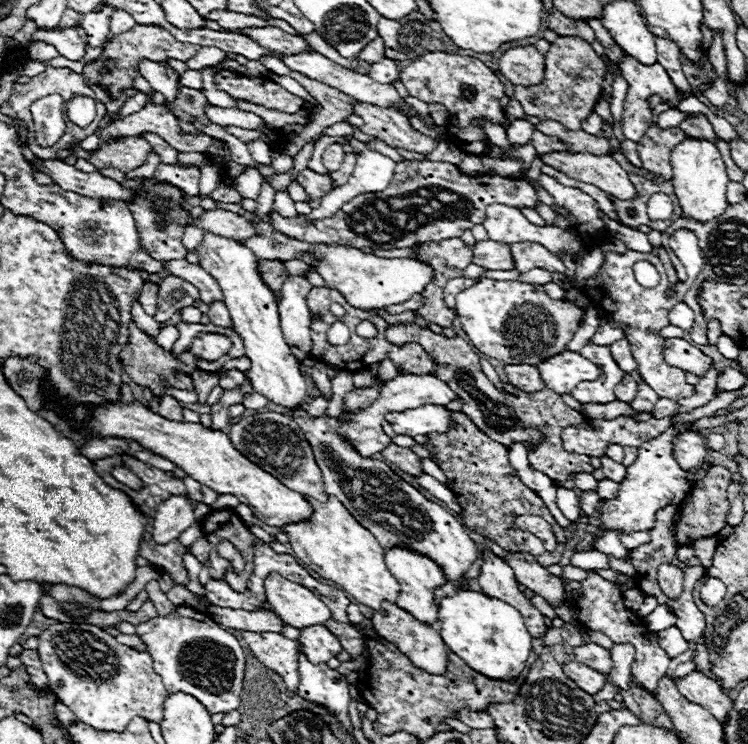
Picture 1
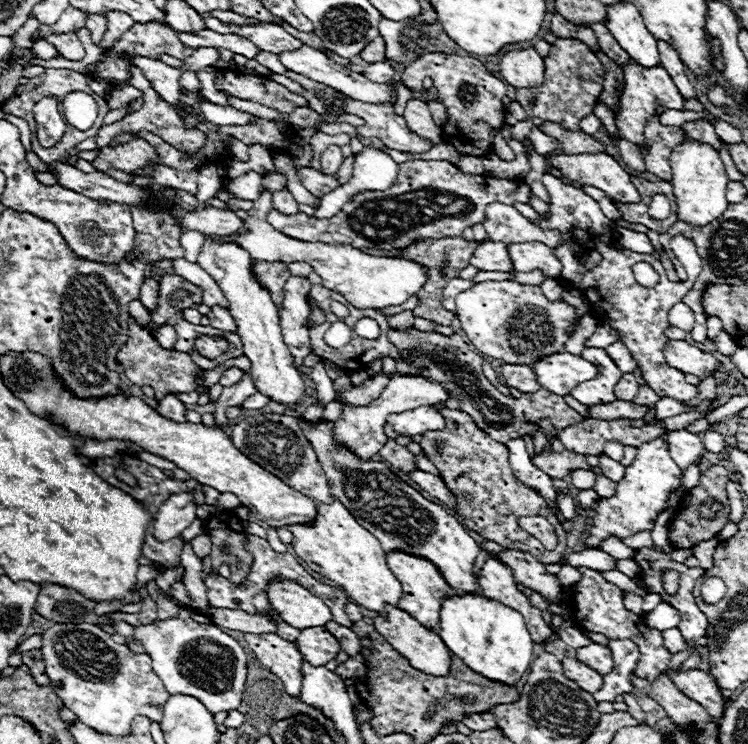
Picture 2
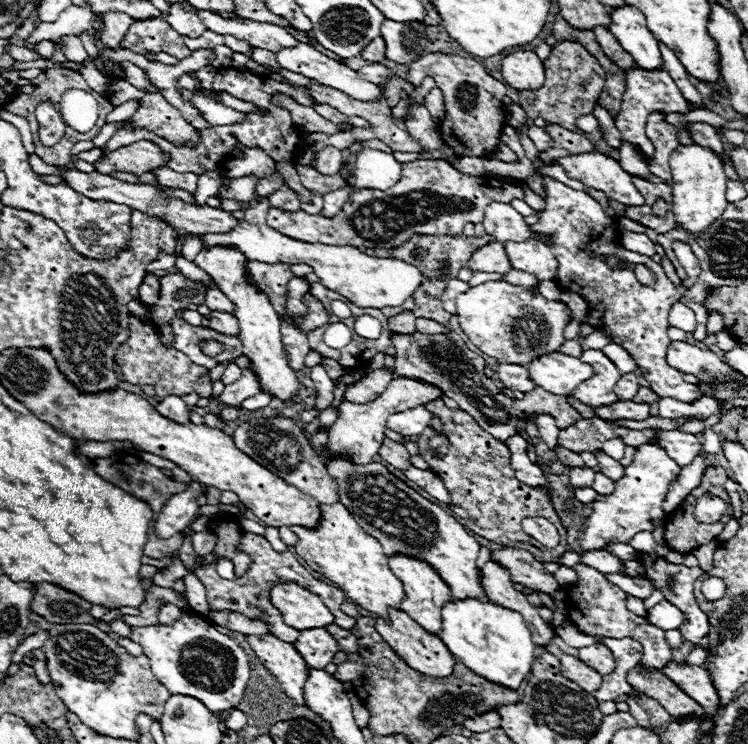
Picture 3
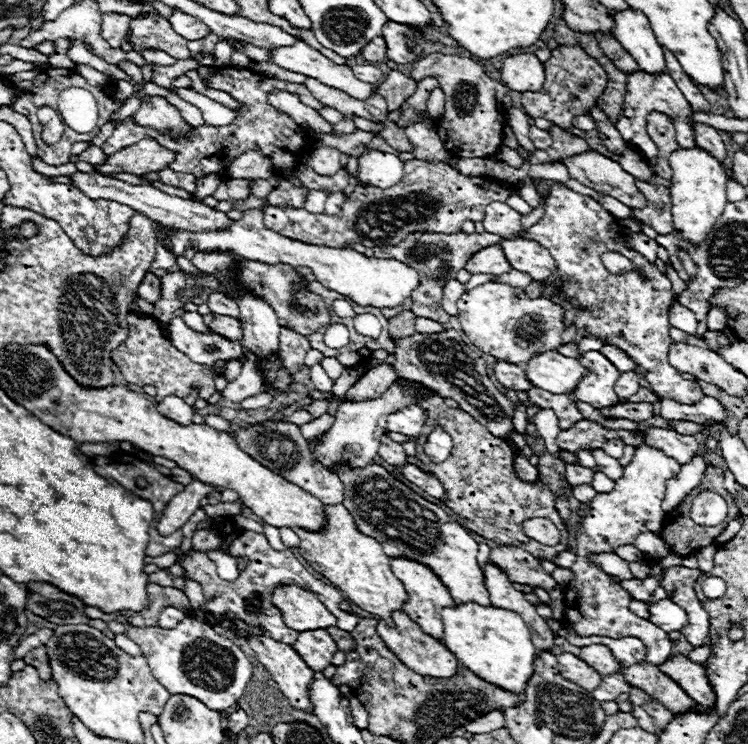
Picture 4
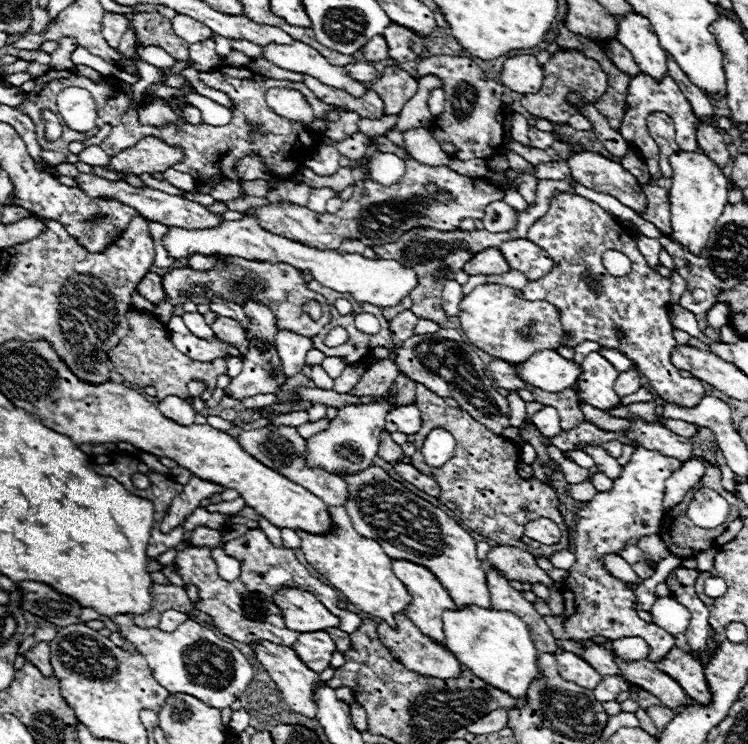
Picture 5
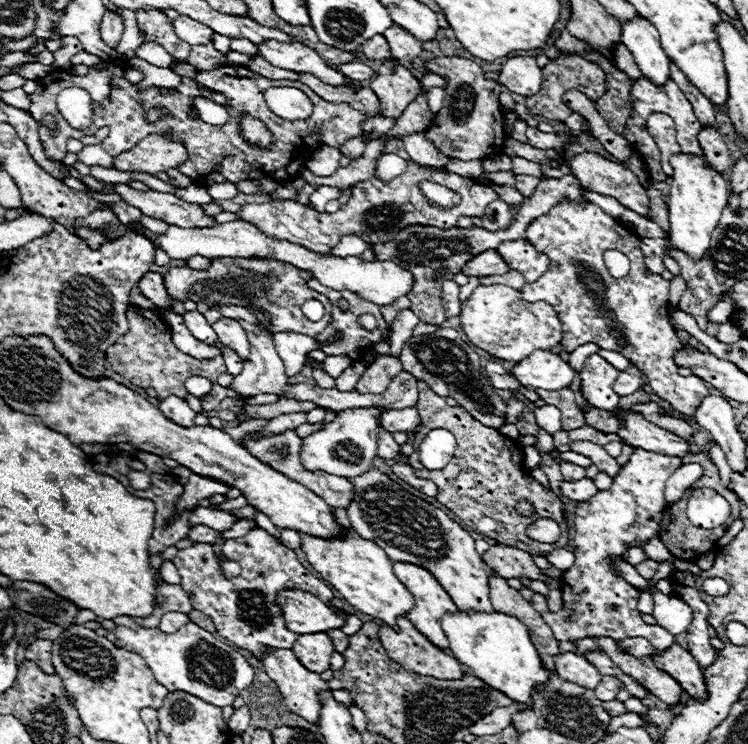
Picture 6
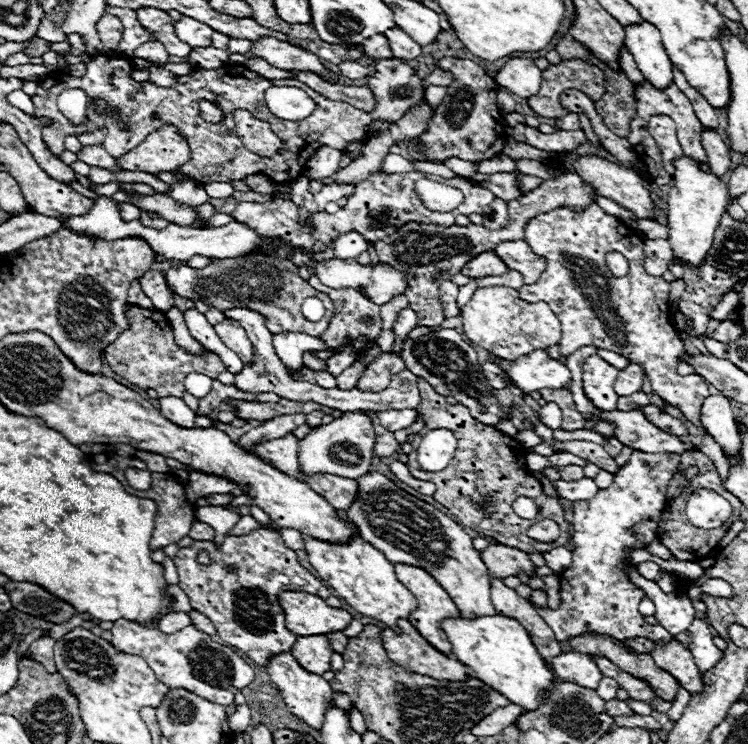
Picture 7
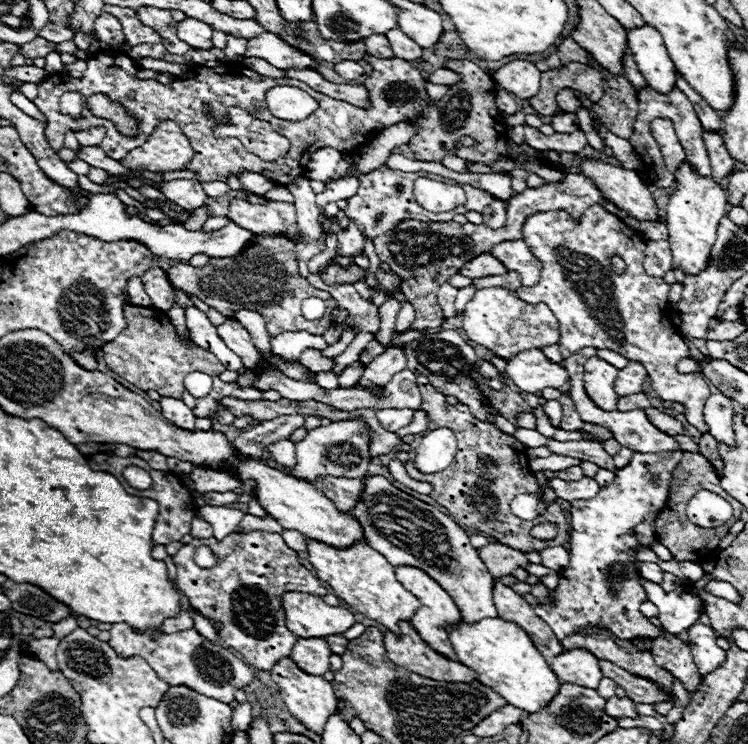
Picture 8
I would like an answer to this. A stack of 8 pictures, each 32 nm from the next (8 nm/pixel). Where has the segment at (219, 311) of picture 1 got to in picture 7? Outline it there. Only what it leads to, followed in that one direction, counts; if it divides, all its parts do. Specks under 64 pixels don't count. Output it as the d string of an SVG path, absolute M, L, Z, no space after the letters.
M226 318L224 322L216 324L214 328L216 328L216 334L220 336L220 340L222 340L230 350L234 350L244 364L252 364L252 362L254 362L252 342L250 342L246 330L244 330L236 320Z

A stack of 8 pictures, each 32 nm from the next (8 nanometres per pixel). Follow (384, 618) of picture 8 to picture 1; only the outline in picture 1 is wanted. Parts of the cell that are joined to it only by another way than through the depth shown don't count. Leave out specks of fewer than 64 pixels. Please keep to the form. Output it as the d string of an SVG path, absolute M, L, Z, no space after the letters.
M330 496L328 502L310 500L310 504L314 506L314 514L310 520L282 526L282 530L290 534L290 546L296 558L306 564L320 566L322 578L336 582L356 602L372 610L380 610L384 600L394 604L396 596L400 594L400 584L384 566L384 550L378 540L364 526L360 526L334 496Z

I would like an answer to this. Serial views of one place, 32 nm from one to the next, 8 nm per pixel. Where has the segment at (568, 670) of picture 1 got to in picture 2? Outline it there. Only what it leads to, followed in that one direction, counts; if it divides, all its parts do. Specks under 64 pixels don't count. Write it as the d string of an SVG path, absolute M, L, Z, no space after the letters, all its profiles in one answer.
M566 656L562 660L562 672L564 672L564 676L568 676L576 684L580 684L580 688L586 690L586 692L590 692L590 694L594 694L596 690L600 690L602 680L604 680L602 674L598 674L596 670L592 670L584 662L578 662L576 658L570 658L570 656Z

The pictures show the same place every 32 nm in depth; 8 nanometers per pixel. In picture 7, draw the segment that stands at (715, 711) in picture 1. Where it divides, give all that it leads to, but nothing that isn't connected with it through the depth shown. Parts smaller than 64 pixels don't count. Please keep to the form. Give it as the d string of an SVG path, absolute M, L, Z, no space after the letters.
M672 638L668 644L656 644L652 650L652 658L654 658L656 666L670 672L682 684L684 690L688 690L690 694L700 692L702 674L694 662L690 650L682 642Z

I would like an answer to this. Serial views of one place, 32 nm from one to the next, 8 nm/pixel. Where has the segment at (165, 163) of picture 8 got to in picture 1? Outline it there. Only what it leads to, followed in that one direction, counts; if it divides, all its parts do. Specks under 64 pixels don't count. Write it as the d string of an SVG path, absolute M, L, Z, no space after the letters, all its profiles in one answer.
M128 136L122 140L110 140L108 144L100 146L94 156L88 160L98 170L102 168L116 168L122 172L130 172L142 166L148 160L152 146L140 136Z

